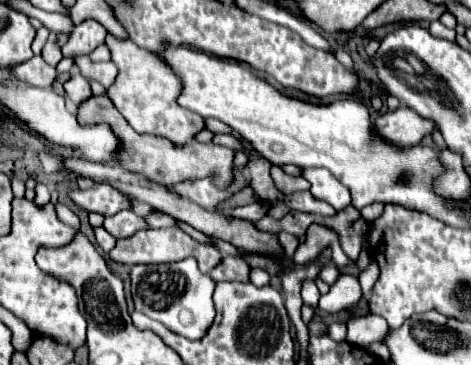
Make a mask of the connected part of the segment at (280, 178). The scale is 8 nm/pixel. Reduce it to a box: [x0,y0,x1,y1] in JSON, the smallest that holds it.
[271,165,310,195]

